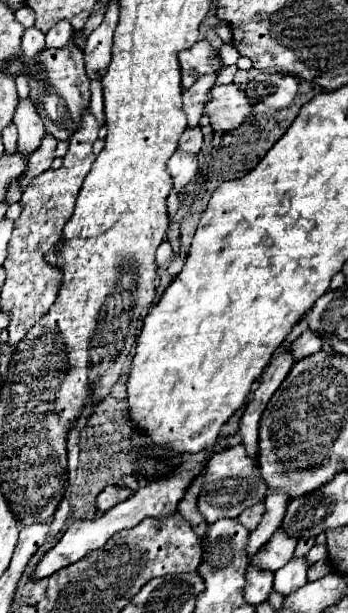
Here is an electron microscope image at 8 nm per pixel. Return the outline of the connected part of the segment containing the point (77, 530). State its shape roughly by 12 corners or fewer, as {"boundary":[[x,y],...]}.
{"boundary":[[225,445],[93,519],[73,521],[31,579],[53,575],[145,517],[175,513],[189,481]]}

